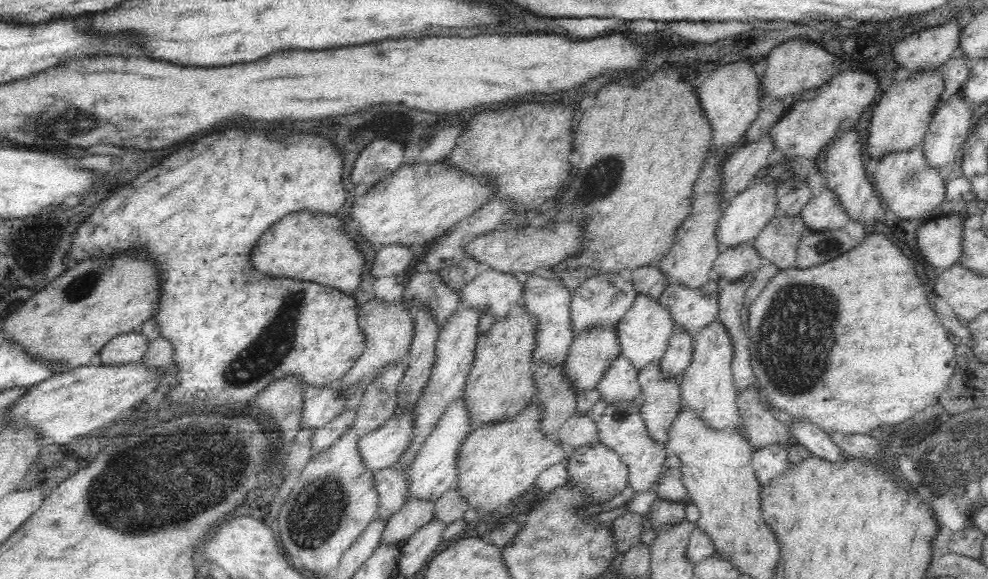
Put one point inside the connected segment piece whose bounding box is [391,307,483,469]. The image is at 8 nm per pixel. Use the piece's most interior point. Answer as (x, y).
(456, 343)

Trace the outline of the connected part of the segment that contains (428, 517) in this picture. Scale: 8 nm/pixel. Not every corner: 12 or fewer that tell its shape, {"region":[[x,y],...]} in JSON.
{"region":[[409,498],[381,544],[402,546],[435,518],[435,502]]}

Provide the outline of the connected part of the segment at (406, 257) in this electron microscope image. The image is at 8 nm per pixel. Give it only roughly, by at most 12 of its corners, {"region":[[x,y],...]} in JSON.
{"region":[[384,245],[375,255],[374,278],[402,276],[412,257],[409,246]]}

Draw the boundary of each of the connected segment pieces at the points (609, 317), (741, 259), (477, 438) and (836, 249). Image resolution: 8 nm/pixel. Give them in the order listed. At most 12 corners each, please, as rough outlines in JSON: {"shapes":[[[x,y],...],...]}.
{"shapes":[[[600,273],[572,292],[574,336],[617,326],[637,295],[626,273]],[[752,242],[721,252],[713,274],[735,281],[763,263]],[[532,402],[480,425],[454,489],[477,512],[507,509],[565,461]],[[844,229],[808,231],[796,267],[828,262],[857,246]]]}

